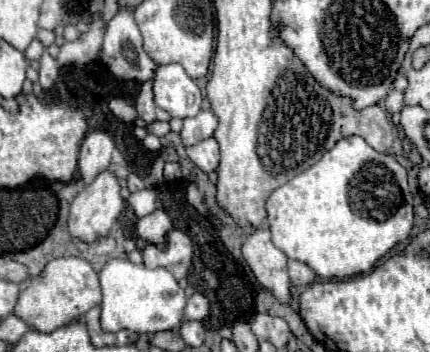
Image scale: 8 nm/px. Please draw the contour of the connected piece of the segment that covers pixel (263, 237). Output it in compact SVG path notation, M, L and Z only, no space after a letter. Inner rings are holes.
M268 229L252 231L242 245L242 255L264 289L268 289L280 303L292 301L286 267L288 257L274 247Z

